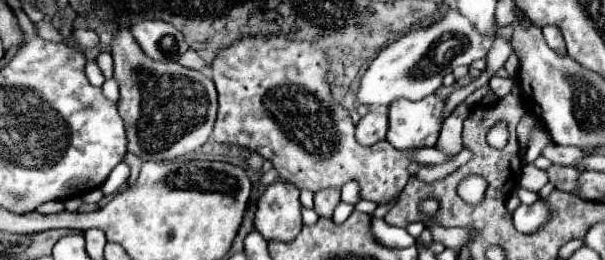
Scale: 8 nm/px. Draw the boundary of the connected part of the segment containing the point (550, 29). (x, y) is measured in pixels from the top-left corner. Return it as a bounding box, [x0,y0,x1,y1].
[543,26,567,56]

